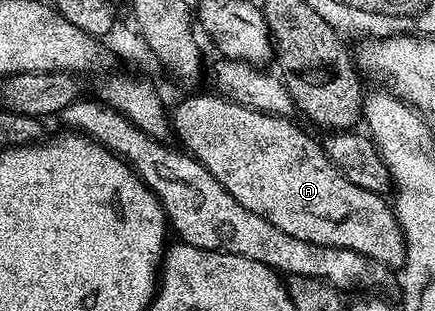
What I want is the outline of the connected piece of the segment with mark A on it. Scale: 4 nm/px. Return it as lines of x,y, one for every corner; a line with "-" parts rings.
218,94
210,95
191,96
181,101
175,112
173,108
173,132
179,135
178,143
201,161
209,174
213,174
213,178
217,178
217,182
225,186
225,190
245,206
245,210
261,214
261,218
273,222
277,230
285,230
285,234
293,234
305,242
353,250
381,262
386,268
402,269
407,244
403,241
394,207
388,201
386,204
380,193
353,186
353,182
333,166
320,141
302,132
294,124
294,119
246,108

